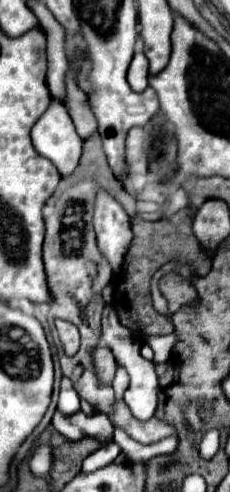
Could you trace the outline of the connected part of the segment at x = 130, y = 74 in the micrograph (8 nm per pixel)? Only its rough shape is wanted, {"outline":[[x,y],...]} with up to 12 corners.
{"outline":[[137,43],[127,71],[127,83],[135,93],[147,89],[149,61]]}

